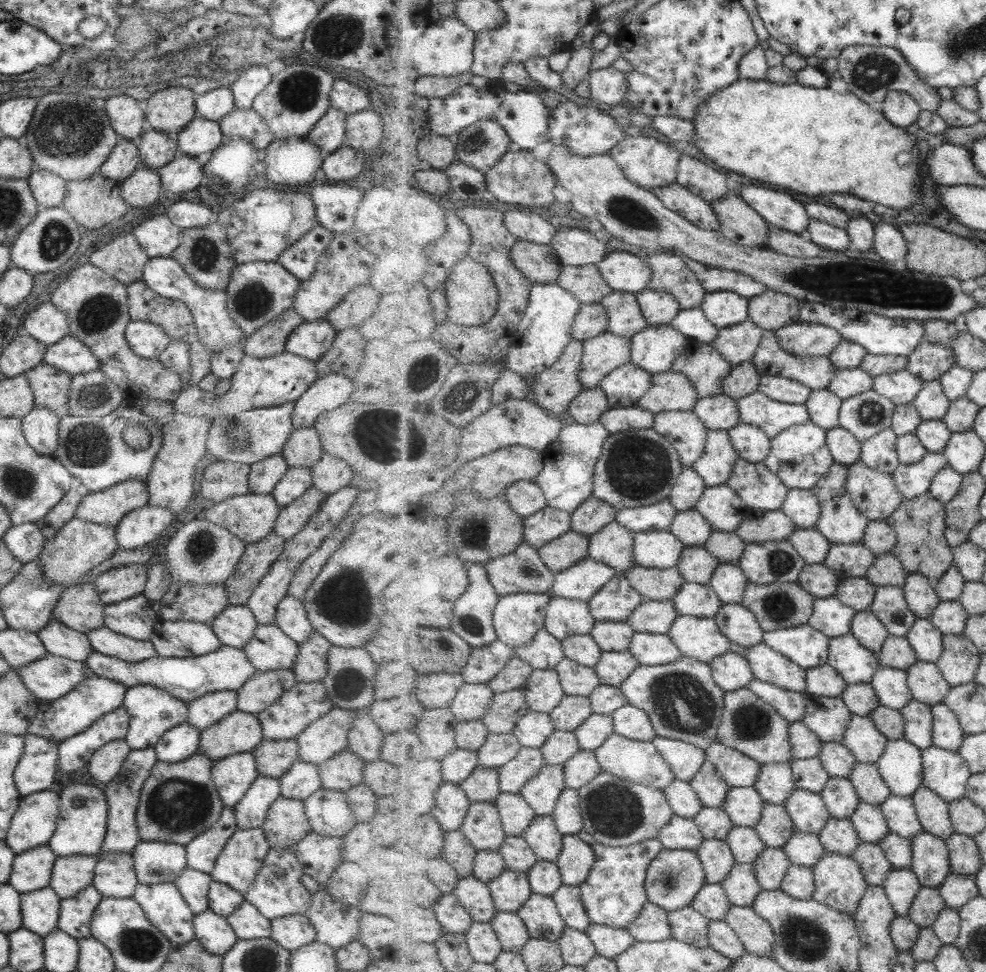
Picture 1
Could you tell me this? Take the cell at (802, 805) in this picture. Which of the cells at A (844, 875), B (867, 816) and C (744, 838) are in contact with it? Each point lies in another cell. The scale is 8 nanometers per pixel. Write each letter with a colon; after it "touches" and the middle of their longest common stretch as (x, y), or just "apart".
A: apart
B: apart
C: apart

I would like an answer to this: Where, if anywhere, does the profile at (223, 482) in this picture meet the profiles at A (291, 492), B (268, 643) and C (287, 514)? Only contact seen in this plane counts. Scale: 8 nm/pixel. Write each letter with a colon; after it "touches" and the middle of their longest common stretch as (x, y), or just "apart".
A: apart
B: apart
C: apart

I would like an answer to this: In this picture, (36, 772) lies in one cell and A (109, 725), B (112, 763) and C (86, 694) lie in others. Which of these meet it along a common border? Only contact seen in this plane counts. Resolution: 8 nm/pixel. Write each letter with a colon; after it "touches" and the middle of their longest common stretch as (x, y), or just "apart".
A: touches (56, 753)
B: apart
C: touches (42, 737)

